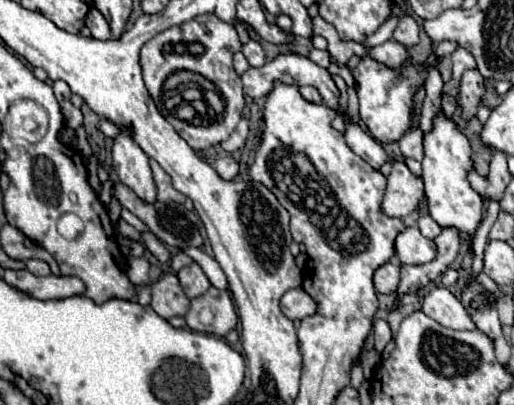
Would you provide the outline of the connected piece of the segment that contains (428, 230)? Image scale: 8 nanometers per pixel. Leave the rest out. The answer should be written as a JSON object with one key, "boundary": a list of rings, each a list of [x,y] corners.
{"boundary":[[[421,212],[421,216],[419,216],[419,220],[417,220],[417,226],[419,226],[419,230],[421,230],[421,234],[425,236],[425,238],[437,238],[439,234],[441,234],[441,228],[439,228],[439,224],[427,214],[427,212]]]}

